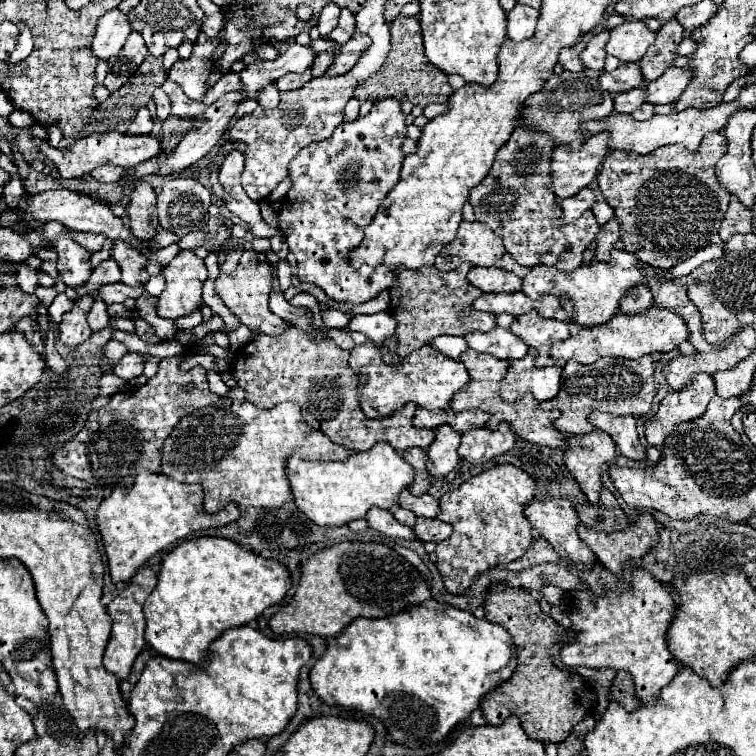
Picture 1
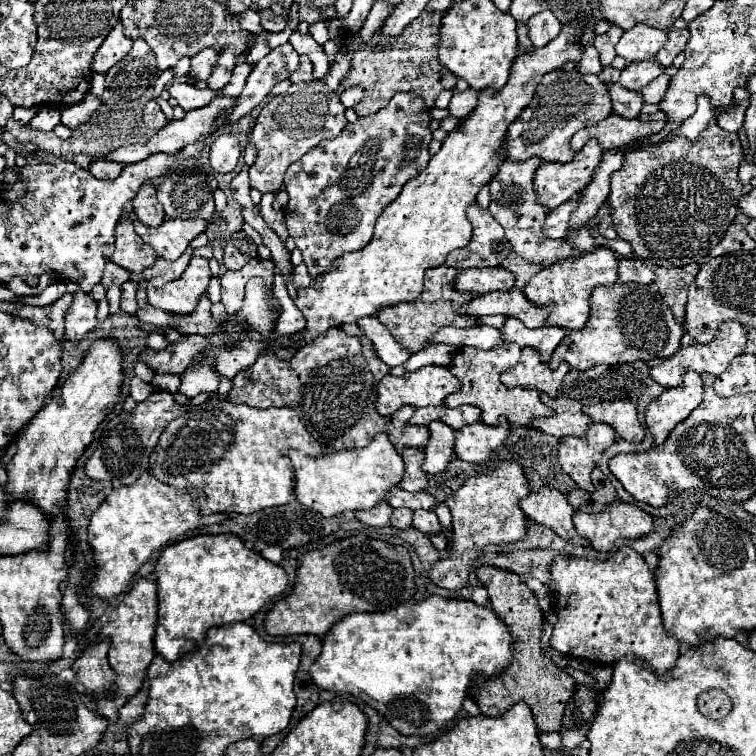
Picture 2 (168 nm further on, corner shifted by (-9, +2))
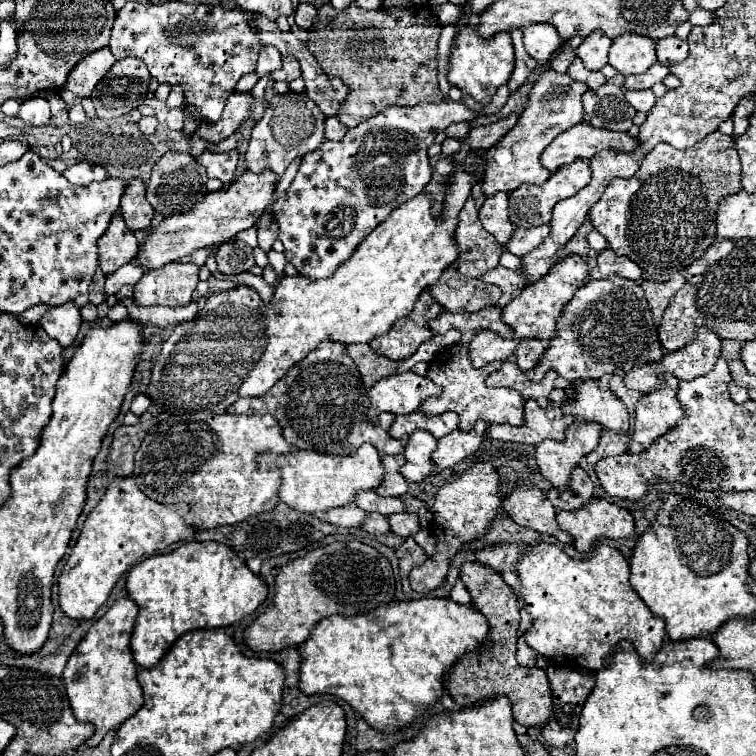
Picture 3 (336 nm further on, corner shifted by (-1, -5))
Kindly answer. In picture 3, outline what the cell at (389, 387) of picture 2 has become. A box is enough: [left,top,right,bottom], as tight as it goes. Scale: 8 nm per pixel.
[371,372,441,420]

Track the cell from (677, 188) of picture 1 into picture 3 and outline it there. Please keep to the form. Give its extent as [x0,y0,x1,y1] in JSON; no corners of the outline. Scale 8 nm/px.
[591,132,741,274]

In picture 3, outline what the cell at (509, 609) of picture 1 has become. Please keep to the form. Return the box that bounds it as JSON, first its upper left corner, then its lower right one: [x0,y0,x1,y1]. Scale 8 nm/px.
[445,562,553,728]

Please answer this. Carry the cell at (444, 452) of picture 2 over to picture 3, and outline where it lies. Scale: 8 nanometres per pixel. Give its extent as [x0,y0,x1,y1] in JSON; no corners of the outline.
[401,432,437,482]

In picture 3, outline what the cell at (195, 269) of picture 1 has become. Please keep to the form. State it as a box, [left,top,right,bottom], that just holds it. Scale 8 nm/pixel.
[135,262,199,308]

